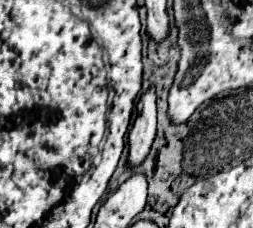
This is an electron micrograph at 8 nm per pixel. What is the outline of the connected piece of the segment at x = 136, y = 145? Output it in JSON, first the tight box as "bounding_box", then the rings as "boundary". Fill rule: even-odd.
{"bounding_box":[130,86,156,166],"boundary":[[[154,86],[144,90],[136,102],[136,120],[130,130],[130,166],[140,164],[156,136],[156,92]]]}

